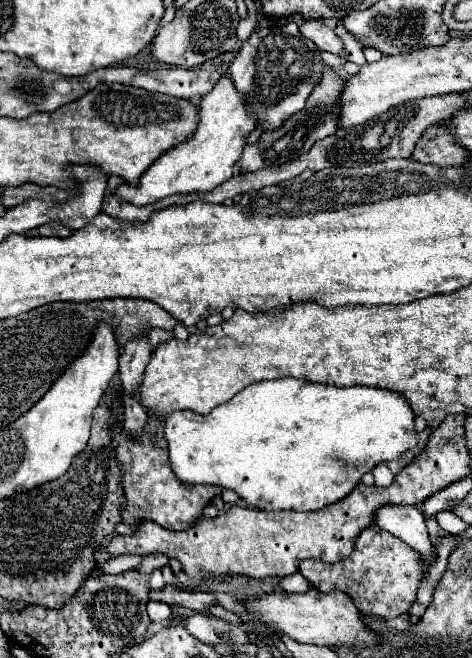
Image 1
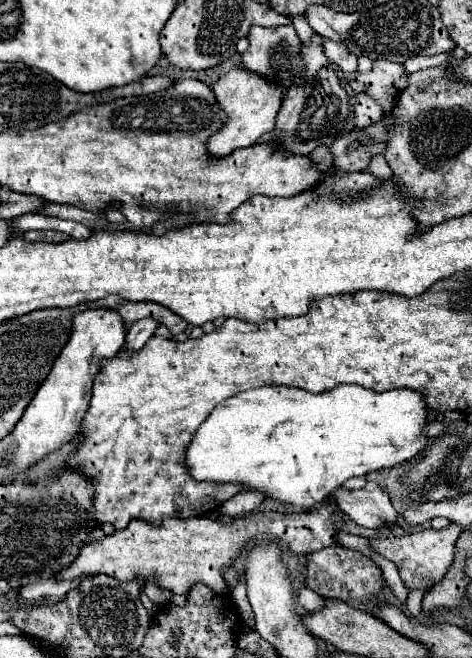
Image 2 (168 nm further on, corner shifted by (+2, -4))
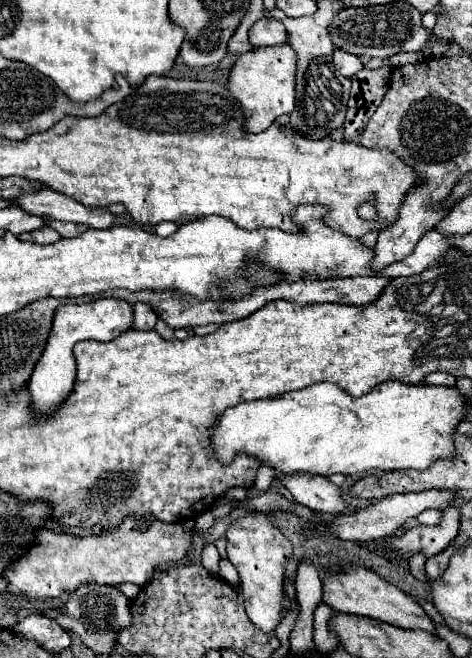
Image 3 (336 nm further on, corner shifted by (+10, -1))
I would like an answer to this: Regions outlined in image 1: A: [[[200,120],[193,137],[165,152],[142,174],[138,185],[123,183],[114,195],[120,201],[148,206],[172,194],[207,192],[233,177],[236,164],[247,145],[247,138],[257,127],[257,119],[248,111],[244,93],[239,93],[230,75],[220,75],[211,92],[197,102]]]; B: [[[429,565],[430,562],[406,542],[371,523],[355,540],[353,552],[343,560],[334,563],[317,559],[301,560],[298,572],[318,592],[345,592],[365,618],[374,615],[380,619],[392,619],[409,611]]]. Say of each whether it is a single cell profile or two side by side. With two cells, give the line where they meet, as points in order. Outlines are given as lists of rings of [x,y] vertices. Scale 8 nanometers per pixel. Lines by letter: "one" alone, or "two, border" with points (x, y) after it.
A: one
B: one

